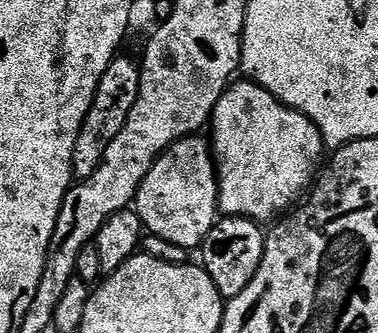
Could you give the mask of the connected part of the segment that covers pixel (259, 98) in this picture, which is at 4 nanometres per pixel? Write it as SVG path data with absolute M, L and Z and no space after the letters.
M232 82L221 101L217 101L209 124L209 142L219 173L219 210L227 217L253 219L260 225L267 225L290 212L300 202L299 194L312 186L325 159L325 144L317 125L313 125L309 117L291 107L284 107L283 102L258 83L239 82Z

